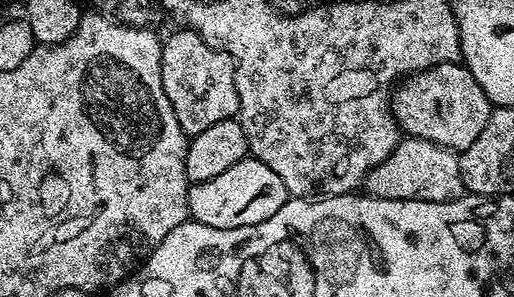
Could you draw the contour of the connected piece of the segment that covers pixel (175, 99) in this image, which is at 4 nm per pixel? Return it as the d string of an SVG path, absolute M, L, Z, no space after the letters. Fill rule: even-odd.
M180 29L169 39L163 40L160 48L160 68L162 69L162 89L166 89L166 97L170 97L170 105L174 109L174 117L178 117L178 125L184 130L185 136L197 135L222 119L239 116L240 98L236 88L236 65L231 55L219 46L204 39L197 31Z

